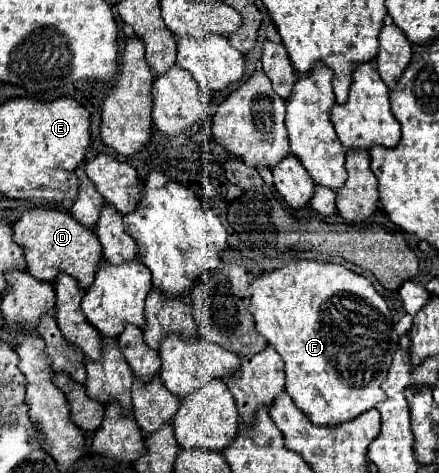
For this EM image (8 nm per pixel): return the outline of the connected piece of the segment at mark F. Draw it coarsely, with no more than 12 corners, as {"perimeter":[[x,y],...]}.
{"perimeter":[[291,258],[257,332],[315,424],[385,398],[399,334],[371,280]]}

